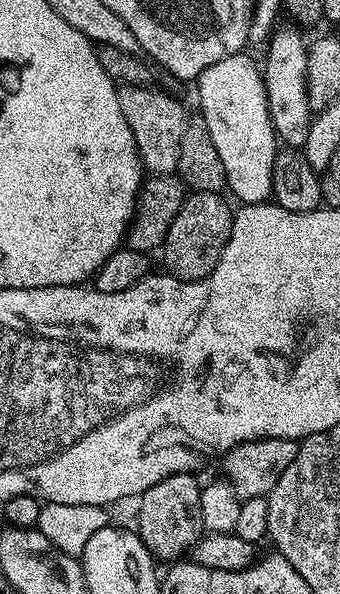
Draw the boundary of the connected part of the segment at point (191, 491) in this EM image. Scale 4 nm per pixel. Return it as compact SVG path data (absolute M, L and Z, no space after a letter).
M180 472L174 476L155 482L145 492L141 493L137 508L137 525L135 531L141 537L143 546L153 555L154 561L169 560L177 562L184 554L192 553L198 540L203 535L201 527L201 490L197 484L198 477L188 472Z

